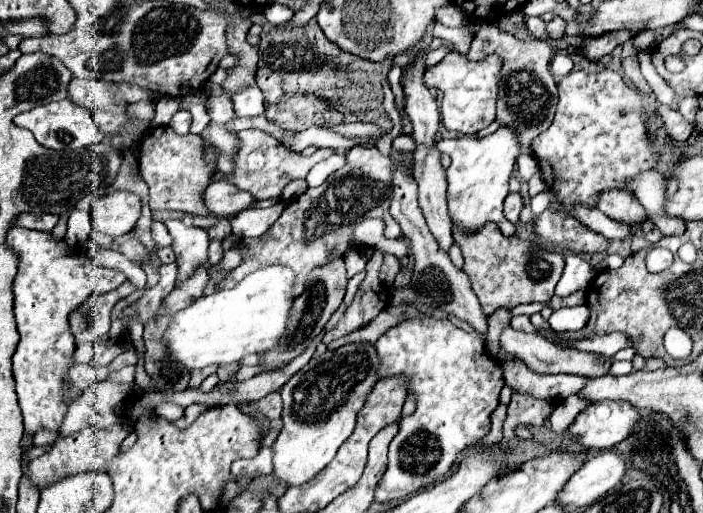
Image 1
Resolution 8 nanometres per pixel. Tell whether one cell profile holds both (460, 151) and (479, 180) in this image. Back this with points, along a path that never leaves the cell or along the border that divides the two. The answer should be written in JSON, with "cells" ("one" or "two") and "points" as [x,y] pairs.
{"cells":"one","points":[[470,166]]}

